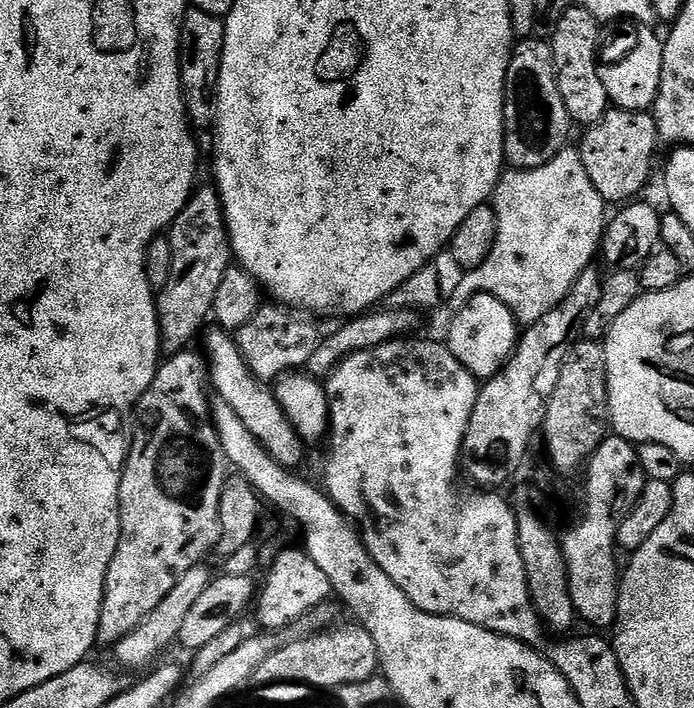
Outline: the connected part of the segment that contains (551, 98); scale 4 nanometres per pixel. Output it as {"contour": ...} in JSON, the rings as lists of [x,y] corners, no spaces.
{"contour":[[[525,39],[513,47],[504,87],[504,158],[516,170],[546,166],[546,162],[553,160],[569,143],[570,121],[566,102],[562,102],[562,94],[558,94],[552,45],[547,39],[536,39]]]}

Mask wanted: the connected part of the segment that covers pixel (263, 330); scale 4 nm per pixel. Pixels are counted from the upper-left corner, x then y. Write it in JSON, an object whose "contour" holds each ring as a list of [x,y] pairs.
{"contour":[[[268,302],[235,333],[235,337],[252,373],[262,382],[275,382],[290,372],[307,369],[322,339],[322,331],[315,322],[311,315],[297,309]]]}

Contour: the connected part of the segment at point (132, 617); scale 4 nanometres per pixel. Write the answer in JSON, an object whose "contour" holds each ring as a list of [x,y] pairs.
{"contour":[[[185,350],[167,357],[160,367],[157,368],[154,382],[150,382],[146,394],[140,399],[138,405],[140,421],[136,424],[136,433],[131,433],[130,436],[128,458],[124,462],[124,473],[122,474],[122,482],[120,483],[120,541],[118,542],[118,550],[110,562],[110,570],[106,570],[102,610],[98,618],[96,639],[101,645],[108,644],[108,646],[114,646],[119,640],[126,638],[126,634],[134,631],[138,626],[138,622],[142,622],[142,618],[146,618],[146,614],[150,614],[150,610],[154,610],[154,606],[158,606],[158,602],[162,602],[162,598],[166,598],[166,594],[170,594],[170,590],[174,590],[176,581],[180,579],[180,576],[186,574],[186,570],[197,567],[203,561],[200,559],[211,548],[213,551],[220,543],[220,515],[218,514],[218,506],[222,502],[222,490],[230,479],[230,465],[228,459],[224,457],[222,442],[218,438],[216,427],[213,426],[210,419],[208,366],[199,351],[192,351]]]}

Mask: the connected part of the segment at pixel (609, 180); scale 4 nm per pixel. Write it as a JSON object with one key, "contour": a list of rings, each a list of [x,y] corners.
{"contour":[[[613,107],[597,124],[587,129],[584,141],[578,144],[582,166],[594,182],[594,190],[602,194],[609,205],[623,205],[632,202],[648,184],[648,175],[652,172],[652,159],[656,156],[656,119],[651,111],[631,112]]]}

